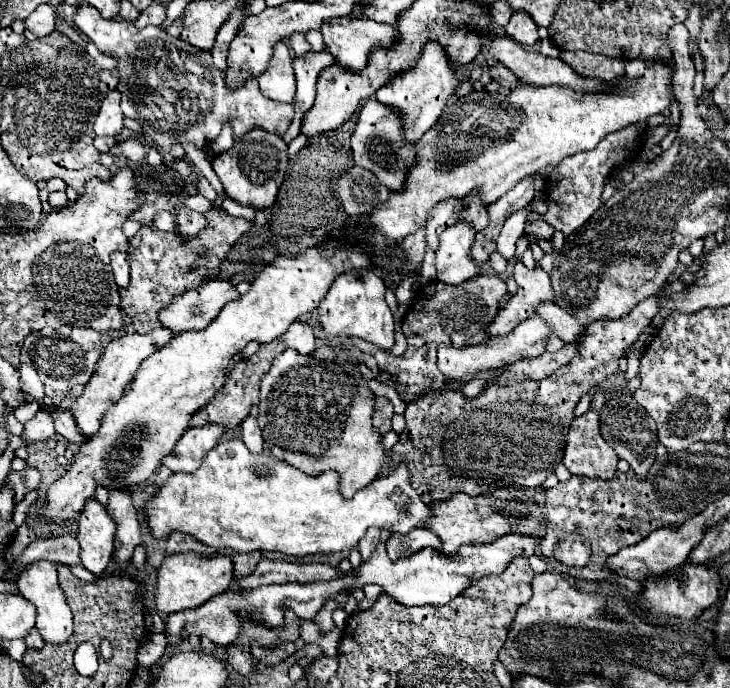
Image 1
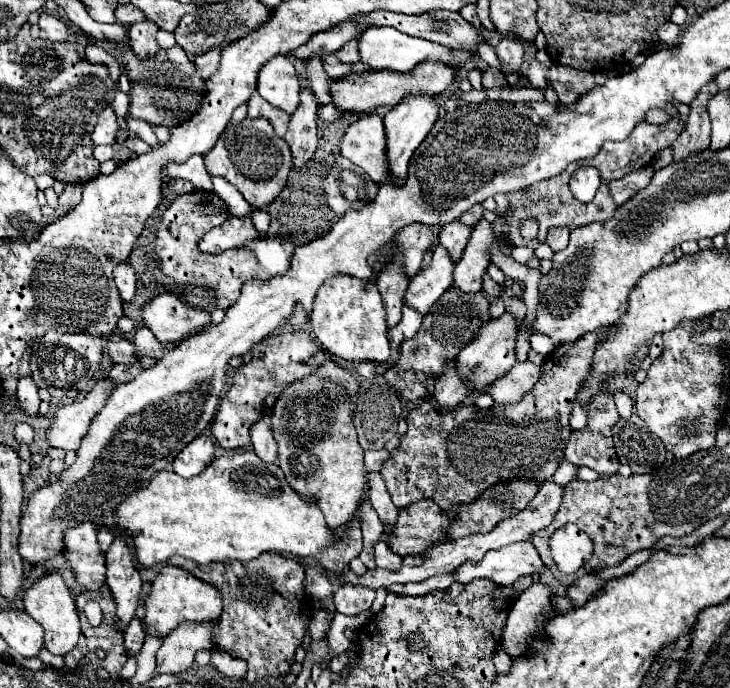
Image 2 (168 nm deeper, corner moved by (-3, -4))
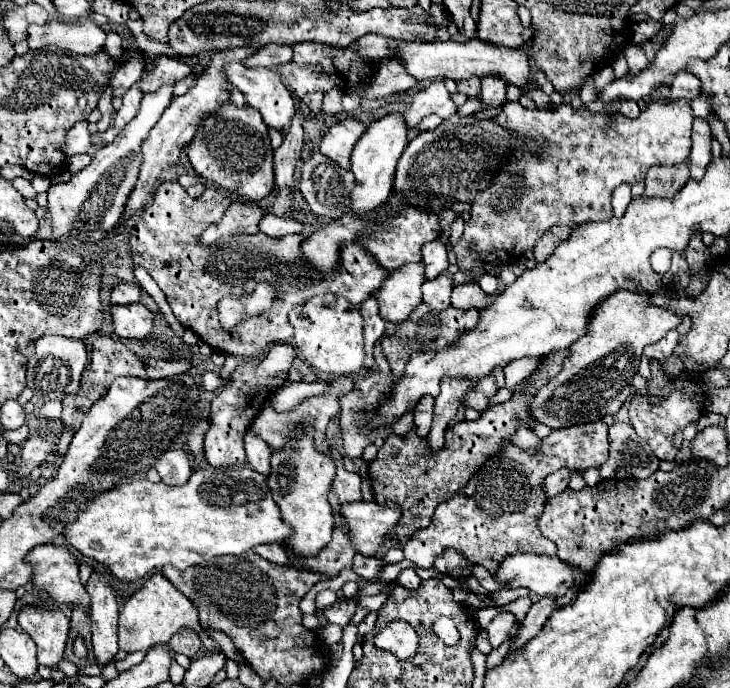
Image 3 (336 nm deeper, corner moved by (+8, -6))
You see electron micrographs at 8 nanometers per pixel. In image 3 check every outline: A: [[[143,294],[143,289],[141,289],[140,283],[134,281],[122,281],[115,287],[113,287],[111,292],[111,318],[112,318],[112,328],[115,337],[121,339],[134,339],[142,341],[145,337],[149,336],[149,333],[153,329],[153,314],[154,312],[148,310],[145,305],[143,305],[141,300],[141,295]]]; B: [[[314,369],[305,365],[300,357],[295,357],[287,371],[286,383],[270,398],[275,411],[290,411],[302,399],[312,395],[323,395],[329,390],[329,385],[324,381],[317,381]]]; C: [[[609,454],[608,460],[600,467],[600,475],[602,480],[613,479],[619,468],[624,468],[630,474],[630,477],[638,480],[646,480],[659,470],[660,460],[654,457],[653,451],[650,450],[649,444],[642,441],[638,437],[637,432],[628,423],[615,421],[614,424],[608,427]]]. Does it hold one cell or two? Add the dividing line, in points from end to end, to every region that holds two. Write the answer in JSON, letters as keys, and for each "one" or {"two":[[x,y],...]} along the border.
{"A":{"two":[[139,302],[125,304],[112,305]]},"B":{"two":[[316,381],[310,383],[305,381],[286,382]]},"C":"one"}

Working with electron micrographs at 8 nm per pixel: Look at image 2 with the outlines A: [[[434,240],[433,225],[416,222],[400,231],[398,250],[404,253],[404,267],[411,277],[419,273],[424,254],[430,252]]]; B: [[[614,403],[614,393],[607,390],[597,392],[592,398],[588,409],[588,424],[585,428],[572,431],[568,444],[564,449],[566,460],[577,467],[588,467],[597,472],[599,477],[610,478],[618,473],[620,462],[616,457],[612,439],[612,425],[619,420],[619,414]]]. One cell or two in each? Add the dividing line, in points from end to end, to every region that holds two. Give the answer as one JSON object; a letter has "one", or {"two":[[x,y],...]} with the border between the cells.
{"A":"one","B":"one"}

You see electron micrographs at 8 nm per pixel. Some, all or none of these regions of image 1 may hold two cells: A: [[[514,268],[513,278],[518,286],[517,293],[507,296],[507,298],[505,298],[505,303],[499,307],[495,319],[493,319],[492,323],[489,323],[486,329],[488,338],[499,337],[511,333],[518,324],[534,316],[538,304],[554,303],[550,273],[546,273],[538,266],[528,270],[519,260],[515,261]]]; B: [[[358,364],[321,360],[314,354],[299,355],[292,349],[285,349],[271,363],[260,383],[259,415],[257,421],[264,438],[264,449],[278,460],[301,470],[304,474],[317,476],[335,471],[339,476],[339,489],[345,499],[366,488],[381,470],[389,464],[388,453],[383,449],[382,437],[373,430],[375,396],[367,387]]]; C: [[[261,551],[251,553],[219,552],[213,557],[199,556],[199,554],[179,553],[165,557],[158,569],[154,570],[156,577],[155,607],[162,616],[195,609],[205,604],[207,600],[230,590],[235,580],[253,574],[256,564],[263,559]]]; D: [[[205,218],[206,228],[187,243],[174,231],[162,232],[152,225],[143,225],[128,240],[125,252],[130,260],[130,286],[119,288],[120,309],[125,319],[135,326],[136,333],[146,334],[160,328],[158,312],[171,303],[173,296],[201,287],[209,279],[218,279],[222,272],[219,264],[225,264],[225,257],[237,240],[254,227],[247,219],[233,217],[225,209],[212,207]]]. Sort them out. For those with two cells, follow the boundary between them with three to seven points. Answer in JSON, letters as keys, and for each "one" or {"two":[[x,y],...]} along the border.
{"A":"one","B":"one","C":{"two":[[230,552],[229,556],[235,579]]},"D":"one"}

